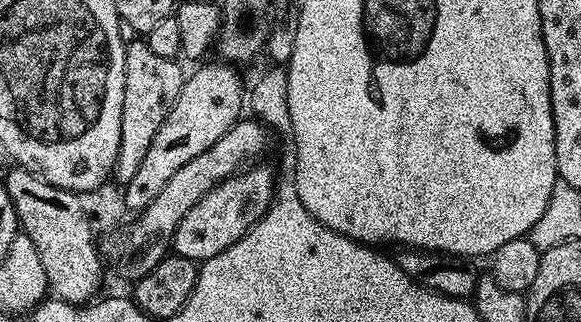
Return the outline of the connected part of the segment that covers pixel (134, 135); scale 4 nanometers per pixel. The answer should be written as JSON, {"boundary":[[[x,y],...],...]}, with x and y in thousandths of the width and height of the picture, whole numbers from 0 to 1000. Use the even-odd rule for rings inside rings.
{"boundary":[[[220,124],[215,158],[215,307],[208,332],[208,457],[205,488],[198,500],[194,528],[196,559],[217,568],[236,543],[236,519],[250,494],[263,425],[284,382],[294,335],[301,329],[305,295],[312,295],[312,270],[318,248],[318,224],[306,199],[306,186],[270,171],[263,146],[253,140],[251,124]]]}

